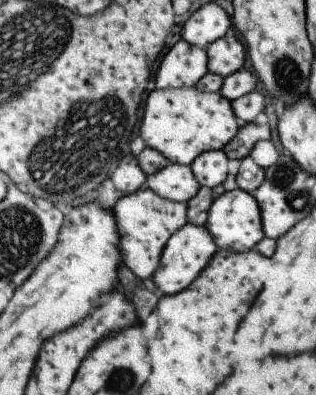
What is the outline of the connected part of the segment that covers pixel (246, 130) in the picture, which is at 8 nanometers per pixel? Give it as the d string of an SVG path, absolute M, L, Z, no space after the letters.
M239 123L239 129L234 138L227 142L221 149L226 156L231 159L243 159L248 156L252 147L258 141L268 141L269 130L268 124Z

